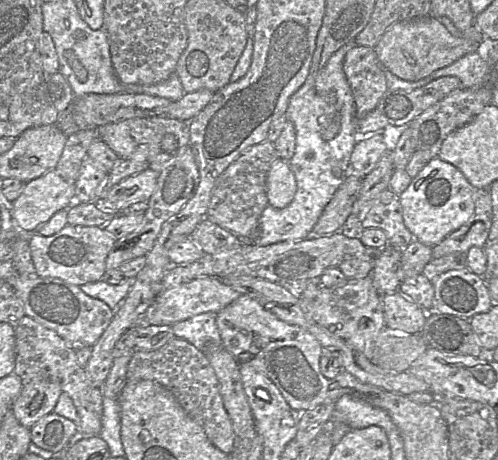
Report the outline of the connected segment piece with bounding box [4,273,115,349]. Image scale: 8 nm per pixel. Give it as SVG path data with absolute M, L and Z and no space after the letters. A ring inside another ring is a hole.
M15 273L5 280L24 303L25 316L53 330L72 347L92 347L110 324L115 312L102 300L90 297L79 286L60 278L29 277Z

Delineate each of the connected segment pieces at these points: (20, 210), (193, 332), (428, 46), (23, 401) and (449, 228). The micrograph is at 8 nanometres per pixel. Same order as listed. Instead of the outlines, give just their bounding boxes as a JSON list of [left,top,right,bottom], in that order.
[[11,169,74,232],[172,312,221,354],[374,16,481,81],[12,378,61,429],[399,156,474,247]]

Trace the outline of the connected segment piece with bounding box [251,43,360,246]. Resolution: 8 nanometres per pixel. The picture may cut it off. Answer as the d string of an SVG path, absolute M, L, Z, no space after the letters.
M353 43L338 49L317 75L303 83L291 96L286 116L295 129L296 146L293 157L288 161L296 178L297 190L291 203L282 209L267 205L259 219L258 233L251 242L267 246L269 244L301 240L312 235L313 228L321 216L325 206L332 199L337 189L350 174L350 157L359 137L357 133L357 118L355 116L355 102L350 85L343 71L344 58Z

